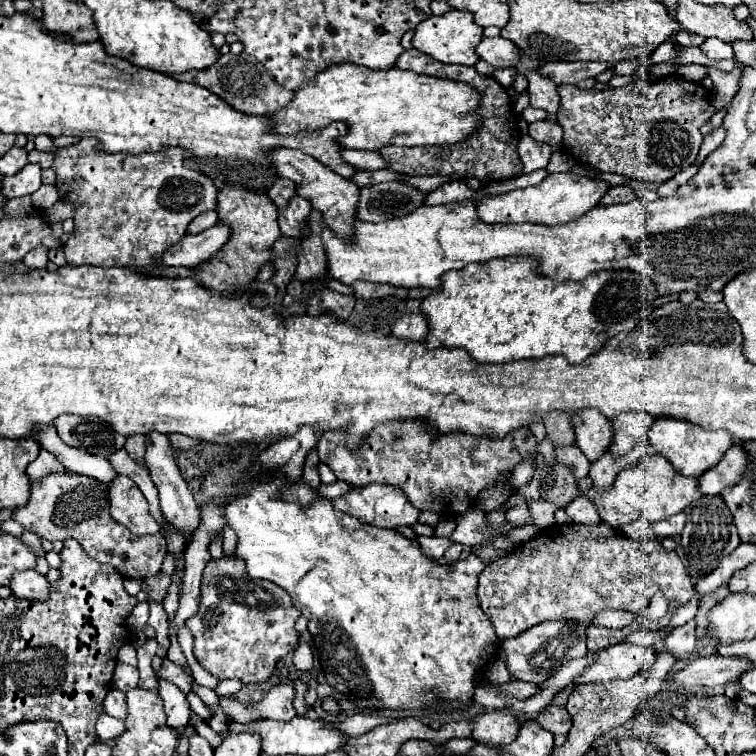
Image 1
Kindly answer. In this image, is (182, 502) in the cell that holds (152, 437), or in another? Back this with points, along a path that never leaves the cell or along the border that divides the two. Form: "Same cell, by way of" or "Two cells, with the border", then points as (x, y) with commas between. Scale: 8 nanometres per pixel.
Same cell, by way of (160, 449), (182, 493)

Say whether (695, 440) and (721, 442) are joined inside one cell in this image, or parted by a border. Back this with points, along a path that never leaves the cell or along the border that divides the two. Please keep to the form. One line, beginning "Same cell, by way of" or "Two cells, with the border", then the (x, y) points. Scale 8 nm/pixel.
Same cell, by way of (708, 435)

